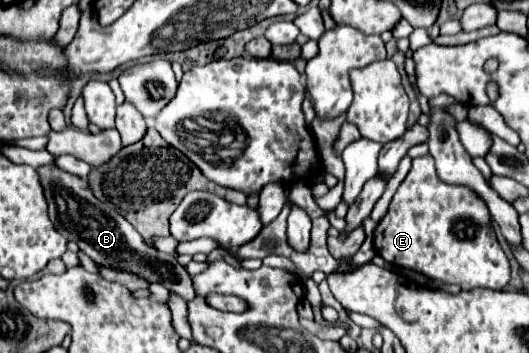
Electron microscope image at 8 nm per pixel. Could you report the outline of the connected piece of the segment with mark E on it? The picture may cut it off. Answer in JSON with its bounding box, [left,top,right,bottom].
[373,157,509,289]

